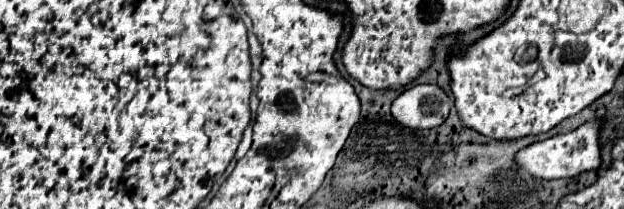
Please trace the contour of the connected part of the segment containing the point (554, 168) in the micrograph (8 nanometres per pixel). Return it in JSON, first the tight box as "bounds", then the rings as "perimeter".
{"bounds":[515,119,601,179],"perimeter":[[[595,119],[591,123],[577,127],[575,131],[555,135],[555,137],[549,137],[545,141],[539,141],[521,149],[515,155],[515,161],[521,167],[525,167],[533,177],[561,179],[561,177],[577,177],[579,173],[585,173],[585,171],[597,171],[601,163],[599,151],[601,151],[599,149],[599,121]]]}

